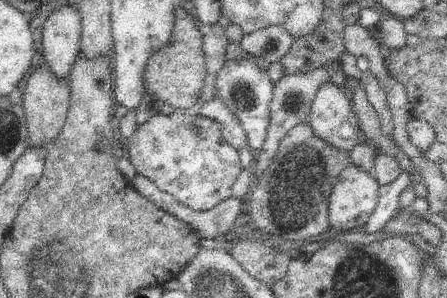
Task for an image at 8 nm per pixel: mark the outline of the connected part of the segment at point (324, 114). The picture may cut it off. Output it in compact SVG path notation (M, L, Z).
M324 84L318 90L315 100L310 103L310 109L308 123L312 126L312 133L317 138L323 139L328 145L351 153L354 146L364 140L364 134L352 109L350 98L335 84Z

